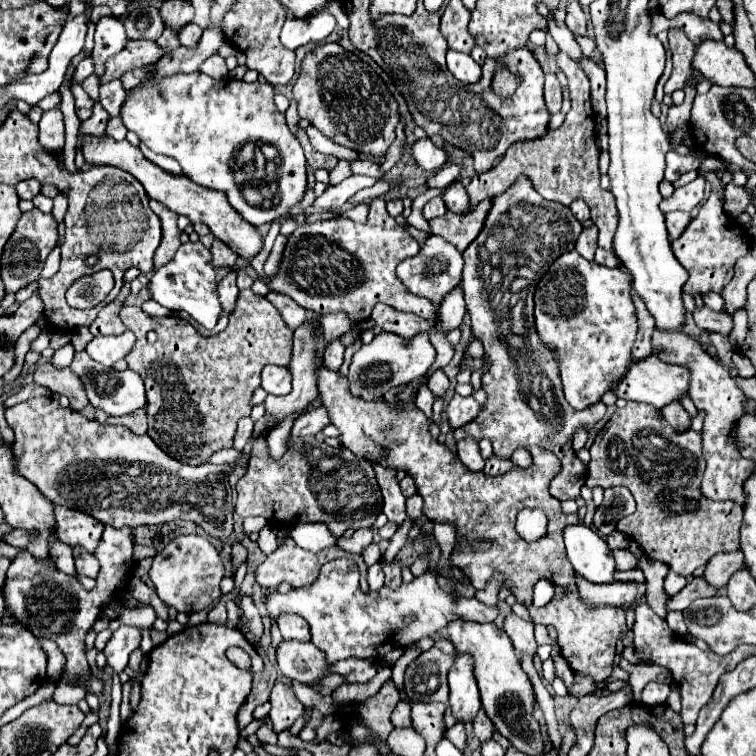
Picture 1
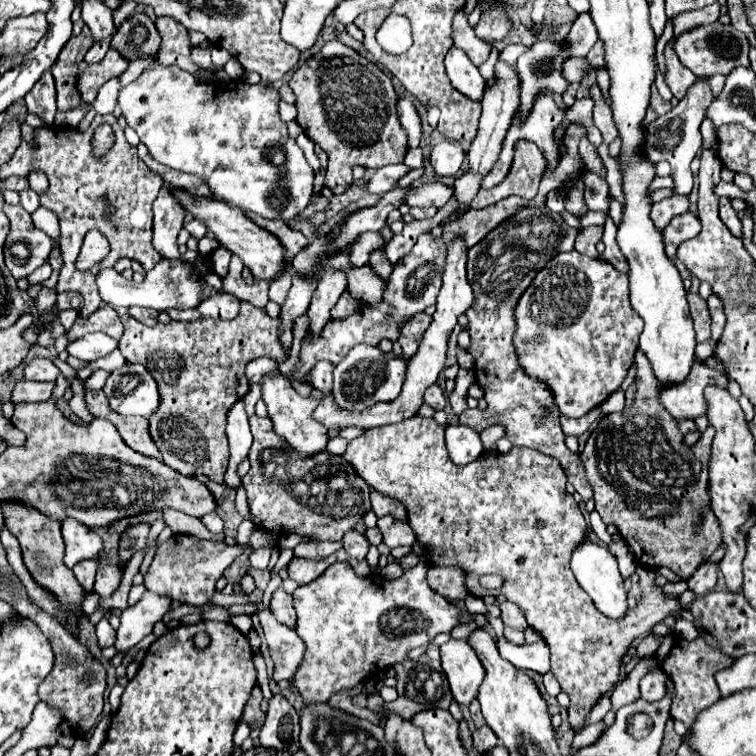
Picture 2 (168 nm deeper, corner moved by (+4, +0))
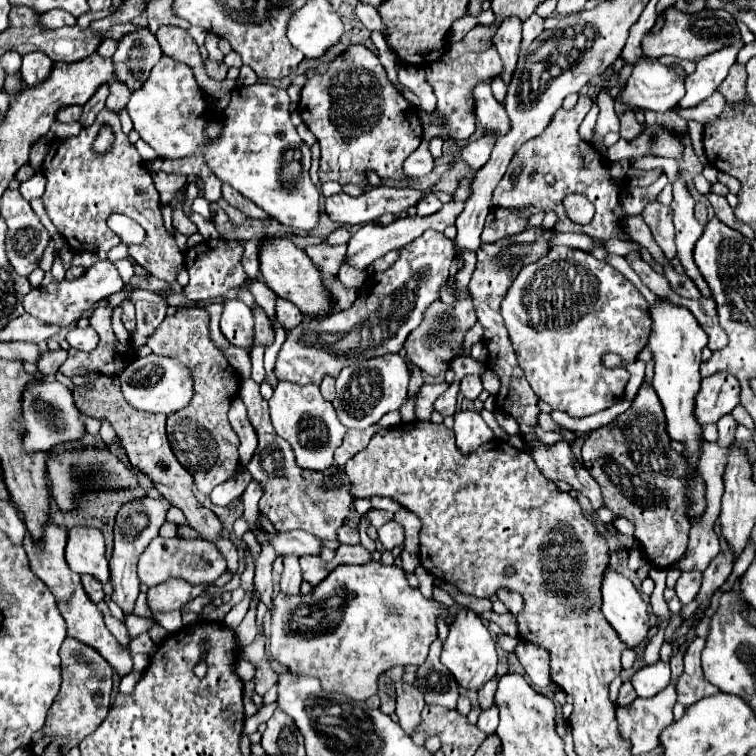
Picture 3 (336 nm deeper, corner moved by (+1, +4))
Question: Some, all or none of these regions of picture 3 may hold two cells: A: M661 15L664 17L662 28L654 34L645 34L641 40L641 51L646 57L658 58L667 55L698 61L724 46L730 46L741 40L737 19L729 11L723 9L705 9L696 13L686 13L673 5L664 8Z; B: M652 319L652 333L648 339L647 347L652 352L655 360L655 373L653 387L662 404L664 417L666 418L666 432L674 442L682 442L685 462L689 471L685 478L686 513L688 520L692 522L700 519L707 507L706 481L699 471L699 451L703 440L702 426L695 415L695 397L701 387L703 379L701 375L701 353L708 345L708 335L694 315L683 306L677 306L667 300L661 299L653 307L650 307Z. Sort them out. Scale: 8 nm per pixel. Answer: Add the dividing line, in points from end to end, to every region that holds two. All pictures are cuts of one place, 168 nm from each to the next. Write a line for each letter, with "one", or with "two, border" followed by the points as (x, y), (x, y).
A: one
B: one

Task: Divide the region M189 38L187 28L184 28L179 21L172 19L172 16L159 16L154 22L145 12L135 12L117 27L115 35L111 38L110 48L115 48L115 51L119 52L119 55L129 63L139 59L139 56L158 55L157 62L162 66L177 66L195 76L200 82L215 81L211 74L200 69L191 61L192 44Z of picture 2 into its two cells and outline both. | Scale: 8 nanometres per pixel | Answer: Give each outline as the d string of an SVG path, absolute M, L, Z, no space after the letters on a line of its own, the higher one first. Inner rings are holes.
M145 12L130 14L111 38L110 48L115 48L129 63L143 55L158 55L161 36L154 20Z
M159 16L155 20L155 27L161 36L158 51L158 64L162 66L177 66L186 70L200 82L213 82L211 74L200 69L191 61L191 47L189 32L182 24L172 19L172 16Z

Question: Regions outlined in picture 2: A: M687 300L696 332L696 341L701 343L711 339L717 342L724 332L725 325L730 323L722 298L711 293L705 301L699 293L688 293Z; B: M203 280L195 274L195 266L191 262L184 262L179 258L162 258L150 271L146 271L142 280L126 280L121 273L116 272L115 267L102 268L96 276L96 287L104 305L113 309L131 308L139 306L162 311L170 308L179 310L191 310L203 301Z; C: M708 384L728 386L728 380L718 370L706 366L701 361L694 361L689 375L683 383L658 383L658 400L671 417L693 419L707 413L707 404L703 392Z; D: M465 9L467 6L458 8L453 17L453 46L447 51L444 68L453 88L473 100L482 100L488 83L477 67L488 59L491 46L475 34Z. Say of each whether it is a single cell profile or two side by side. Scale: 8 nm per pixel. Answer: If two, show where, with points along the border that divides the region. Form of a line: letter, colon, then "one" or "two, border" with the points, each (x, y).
A: two, border (706, 301), (707, 311), (711, 320), (711, 338)
B: one
C: one
D: two, border (453, 46), (458, 47), (478, 66)

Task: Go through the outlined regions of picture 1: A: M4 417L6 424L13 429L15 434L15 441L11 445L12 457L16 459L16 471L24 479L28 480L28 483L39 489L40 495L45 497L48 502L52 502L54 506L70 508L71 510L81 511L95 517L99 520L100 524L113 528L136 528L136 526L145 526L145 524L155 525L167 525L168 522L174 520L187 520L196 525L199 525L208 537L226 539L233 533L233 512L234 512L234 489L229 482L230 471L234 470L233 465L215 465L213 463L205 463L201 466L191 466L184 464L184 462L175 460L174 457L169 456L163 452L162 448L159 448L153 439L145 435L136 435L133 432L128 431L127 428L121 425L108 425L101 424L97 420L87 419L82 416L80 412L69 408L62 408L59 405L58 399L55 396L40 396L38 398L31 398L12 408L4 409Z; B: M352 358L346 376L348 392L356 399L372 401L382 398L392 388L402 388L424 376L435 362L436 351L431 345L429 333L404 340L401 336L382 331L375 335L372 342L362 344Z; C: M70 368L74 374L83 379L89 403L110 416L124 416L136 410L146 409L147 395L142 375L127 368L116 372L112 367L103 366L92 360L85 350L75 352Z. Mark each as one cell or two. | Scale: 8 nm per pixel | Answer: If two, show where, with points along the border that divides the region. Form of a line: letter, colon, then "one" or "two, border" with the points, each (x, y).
A: one
B: one
C: one

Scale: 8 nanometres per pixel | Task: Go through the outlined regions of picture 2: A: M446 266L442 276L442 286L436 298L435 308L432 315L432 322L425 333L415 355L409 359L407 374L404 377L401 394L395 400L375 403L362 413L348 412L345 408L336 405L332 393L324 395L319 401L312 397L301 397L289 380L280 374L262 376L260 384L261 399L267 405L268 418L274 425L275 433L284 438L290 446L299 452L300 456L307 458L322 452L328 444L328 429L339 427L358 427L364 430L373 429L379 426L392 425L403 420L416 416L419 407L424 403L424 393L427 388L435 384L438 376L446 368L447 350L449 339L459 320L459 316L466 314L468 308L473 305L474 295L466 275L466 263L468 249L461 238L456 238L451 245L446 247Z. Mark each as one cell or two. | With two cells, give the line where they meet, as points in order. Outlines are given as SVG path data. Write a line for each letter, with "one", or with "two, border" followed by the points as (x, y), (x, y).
A: two, border (319, 400), (310, 416), (327, 429)

